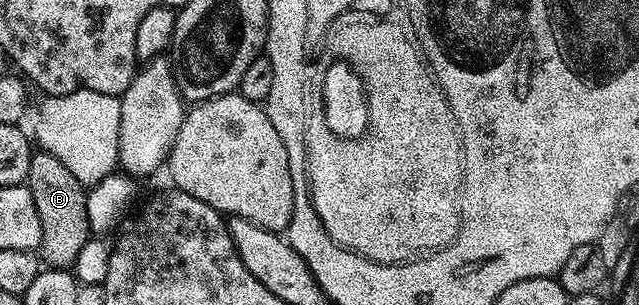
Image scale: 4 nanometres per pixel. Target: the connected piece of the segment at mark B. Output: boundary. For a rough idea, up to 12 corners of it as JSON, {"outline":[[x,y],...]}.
{"outline":[[30,156],[25,185],[42,262],[70,268],[91,237],[87,189],[57,157]]}

